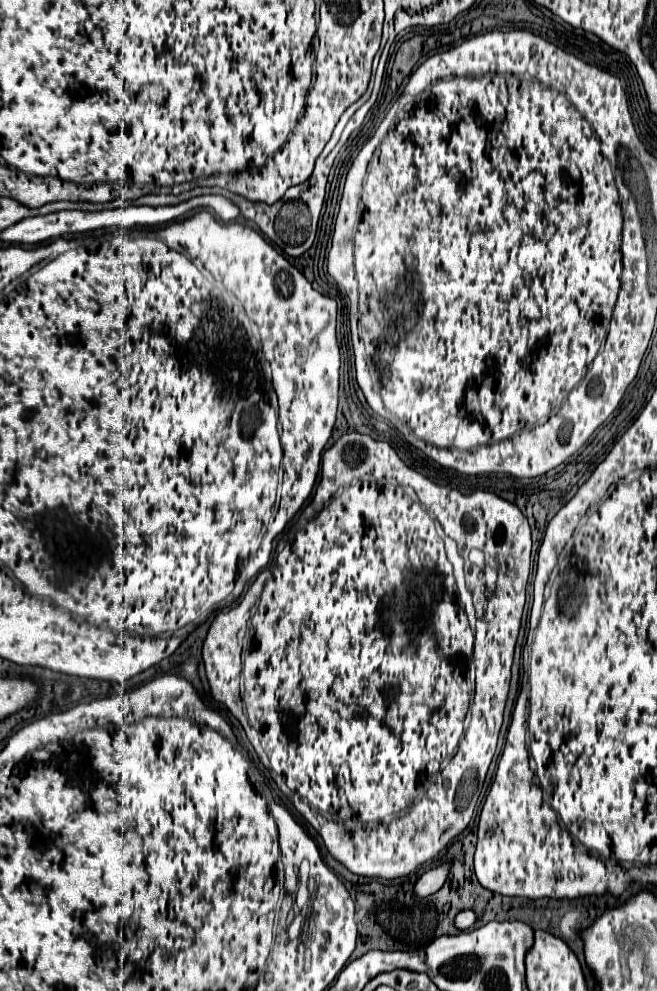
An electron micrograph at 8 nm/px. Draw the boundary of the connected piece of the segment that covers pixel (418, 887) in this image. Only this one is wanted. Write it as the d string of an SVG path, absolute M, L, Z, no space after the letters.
M448 863L436 867L436 869L428 869L426 873L422 873L422 877L418 877L418 881L414 883L414 895L416 897L428 897L434 895L446 881L448 875Z

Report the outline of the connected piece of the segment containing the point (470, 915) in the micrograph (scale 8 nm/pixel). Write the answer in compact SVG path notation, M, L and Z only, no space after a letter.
M460 911L460 913L456 915L456 919L454 919L454 927L460 929L460 931L464 931L464 929L468 929L474 921L476 921L474 911Z

